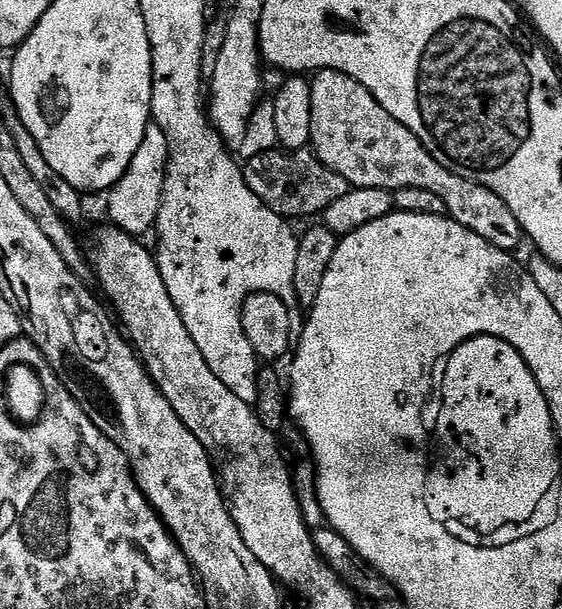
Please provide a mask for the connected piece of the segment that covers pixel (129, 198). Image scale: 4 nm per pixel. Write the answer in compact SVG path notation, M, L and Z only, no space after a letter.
M151 124L144 134L143 142L120 181L108 191L109 214L118 229L133 237L154 229L158 212L161 210L162 192L165 190L165 174L169 165L169 145L166 134Z

